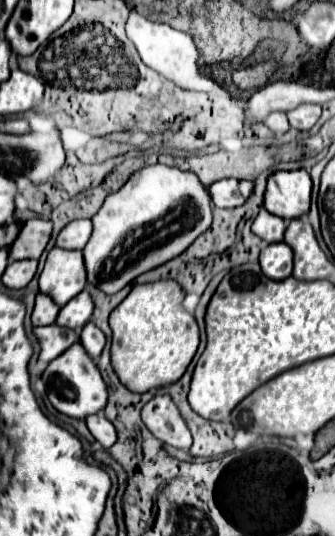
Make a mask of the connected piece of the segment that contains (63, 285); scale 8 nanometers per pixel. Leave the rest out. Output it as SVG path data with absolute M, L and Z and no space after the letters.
M52 248L40 274L40 292L50 294L50 298L54 298L54 302L62 308L82 292L84 284L86 270L82 252Z

